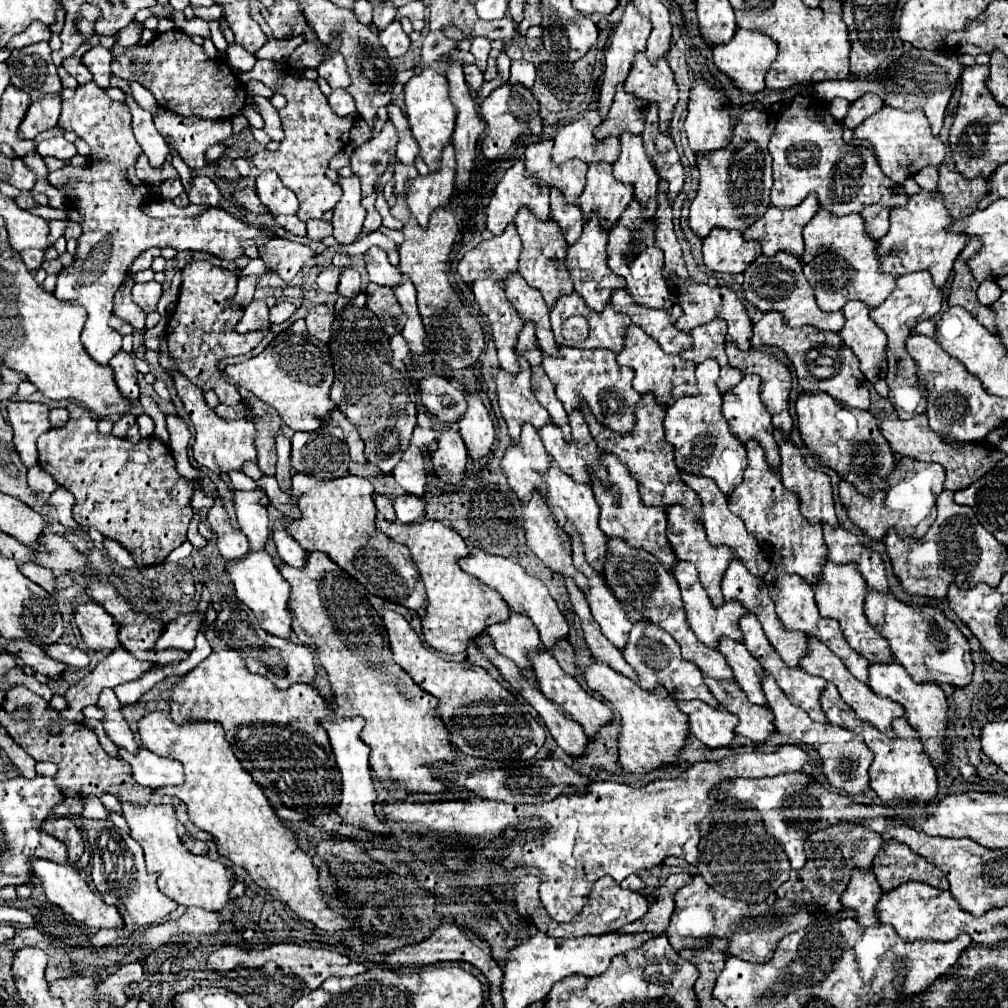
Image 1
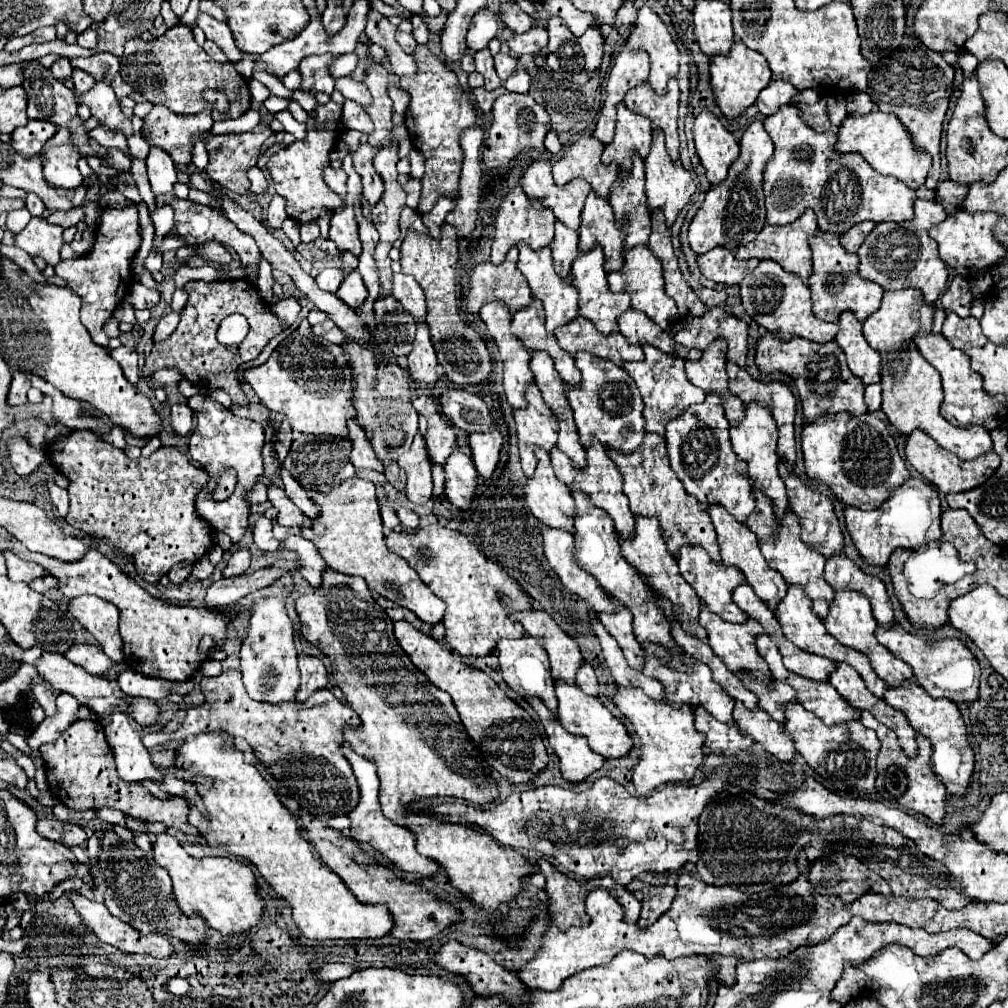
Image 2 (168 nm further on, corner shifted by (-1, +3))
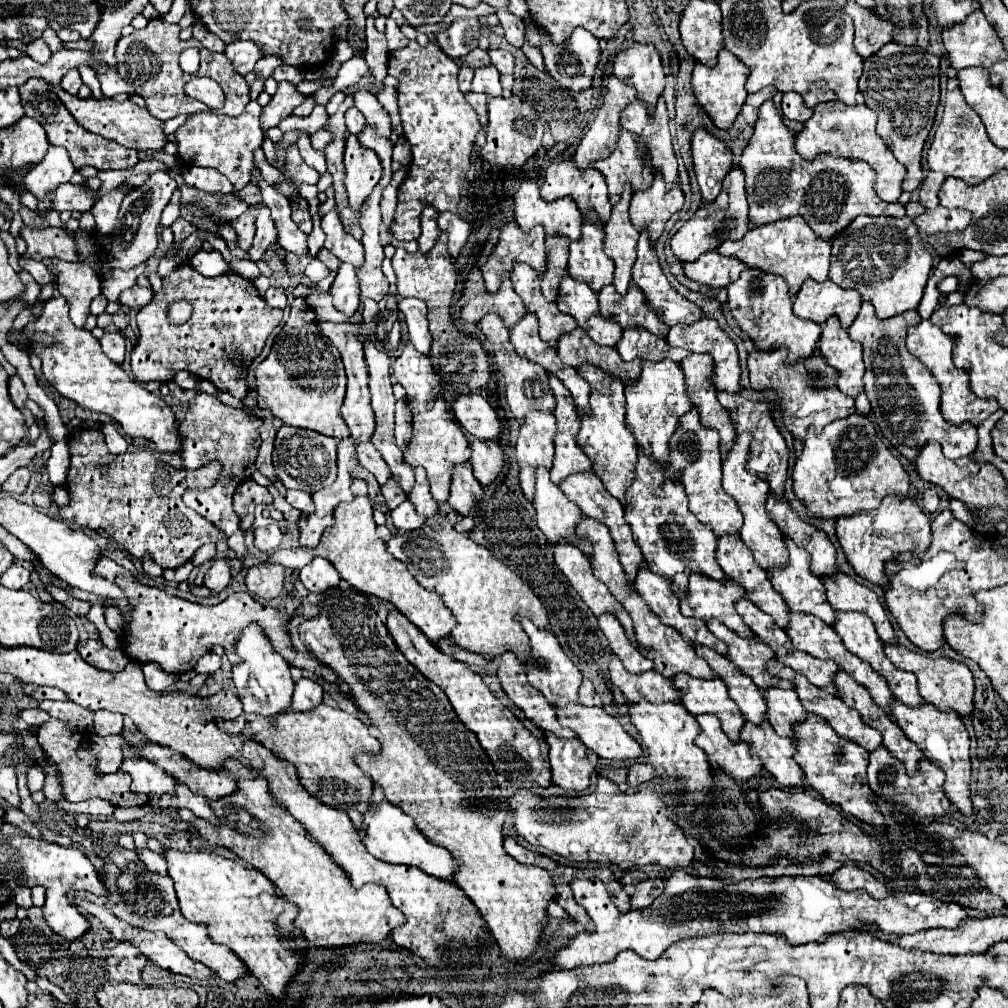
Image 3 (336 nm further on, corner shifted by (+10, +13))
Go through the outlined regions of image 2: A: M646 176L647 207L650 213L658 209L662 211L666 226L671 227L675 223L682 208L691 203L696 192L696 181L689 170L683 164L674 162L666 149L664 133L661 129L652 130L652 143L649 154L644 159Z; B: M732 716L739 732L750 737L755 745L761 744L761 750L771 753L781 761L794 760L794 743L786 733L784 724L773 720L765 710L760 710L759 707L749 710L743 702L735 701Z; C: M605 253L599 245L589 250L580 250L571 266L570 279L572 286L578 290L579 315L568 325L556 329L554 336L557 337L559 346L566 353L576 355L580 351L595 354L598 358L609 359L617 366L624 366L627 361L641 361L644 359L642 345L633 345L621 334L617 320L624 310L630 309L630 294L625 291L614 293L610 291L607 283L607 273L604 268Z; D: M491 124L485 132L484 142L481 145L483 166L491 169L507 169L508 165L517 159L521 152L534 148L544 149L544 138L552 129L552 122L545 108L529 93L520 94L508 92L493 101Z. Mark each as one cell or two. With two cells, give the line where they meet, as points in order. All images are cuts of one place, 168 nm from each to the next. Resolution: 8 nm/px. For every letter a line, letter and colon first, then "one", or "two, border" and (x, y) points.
A: one
B: one
C: two, border (579, 315), (584, 316), (598, 331), (603, 333), (611, 333), (617, 329)
D: one

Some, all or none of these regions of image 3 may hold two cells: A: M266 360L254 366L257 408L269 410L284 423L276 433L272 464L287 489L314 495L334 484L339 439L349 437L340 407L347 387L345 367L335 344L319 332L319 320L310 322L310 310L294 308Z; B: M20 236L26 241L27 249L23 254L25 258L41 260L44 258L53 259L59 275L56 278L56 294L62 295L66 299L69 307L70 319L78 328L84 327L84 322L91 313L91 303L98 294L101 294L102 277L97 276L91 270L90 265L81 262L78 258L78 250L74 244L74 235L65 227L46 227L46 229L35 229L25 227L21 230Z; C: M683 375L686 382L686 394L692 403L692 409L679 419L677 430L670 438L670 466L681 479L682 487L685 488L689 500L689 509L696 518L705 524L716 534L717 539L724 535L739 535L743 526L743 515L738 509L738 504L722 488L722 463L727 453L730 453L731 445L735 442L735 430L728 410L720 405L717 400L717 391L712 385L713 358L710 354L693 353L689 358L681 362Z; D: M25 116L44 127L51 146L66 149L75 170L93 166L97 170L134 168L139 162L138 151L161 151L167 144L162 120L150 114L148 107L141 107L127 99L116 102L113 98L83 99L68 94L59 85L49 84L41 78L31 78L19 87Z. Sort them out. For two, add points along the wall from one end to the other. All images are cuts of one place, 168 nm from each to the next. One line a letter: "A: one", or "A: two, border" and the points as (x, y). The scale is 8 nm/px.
A: two, border (284, 425), (312, 429), (338, 439)
B: two, border (53, 259), (67, 261), (80, 261)
C: two, border (693, 407), (696, 408), (700, 422), (717, 432), (719, 451), (723, 458)
D: two, border (49, 84), (48, 87), (65, 105), (67, 111), (88, 131), (98, 133), (137, 151)

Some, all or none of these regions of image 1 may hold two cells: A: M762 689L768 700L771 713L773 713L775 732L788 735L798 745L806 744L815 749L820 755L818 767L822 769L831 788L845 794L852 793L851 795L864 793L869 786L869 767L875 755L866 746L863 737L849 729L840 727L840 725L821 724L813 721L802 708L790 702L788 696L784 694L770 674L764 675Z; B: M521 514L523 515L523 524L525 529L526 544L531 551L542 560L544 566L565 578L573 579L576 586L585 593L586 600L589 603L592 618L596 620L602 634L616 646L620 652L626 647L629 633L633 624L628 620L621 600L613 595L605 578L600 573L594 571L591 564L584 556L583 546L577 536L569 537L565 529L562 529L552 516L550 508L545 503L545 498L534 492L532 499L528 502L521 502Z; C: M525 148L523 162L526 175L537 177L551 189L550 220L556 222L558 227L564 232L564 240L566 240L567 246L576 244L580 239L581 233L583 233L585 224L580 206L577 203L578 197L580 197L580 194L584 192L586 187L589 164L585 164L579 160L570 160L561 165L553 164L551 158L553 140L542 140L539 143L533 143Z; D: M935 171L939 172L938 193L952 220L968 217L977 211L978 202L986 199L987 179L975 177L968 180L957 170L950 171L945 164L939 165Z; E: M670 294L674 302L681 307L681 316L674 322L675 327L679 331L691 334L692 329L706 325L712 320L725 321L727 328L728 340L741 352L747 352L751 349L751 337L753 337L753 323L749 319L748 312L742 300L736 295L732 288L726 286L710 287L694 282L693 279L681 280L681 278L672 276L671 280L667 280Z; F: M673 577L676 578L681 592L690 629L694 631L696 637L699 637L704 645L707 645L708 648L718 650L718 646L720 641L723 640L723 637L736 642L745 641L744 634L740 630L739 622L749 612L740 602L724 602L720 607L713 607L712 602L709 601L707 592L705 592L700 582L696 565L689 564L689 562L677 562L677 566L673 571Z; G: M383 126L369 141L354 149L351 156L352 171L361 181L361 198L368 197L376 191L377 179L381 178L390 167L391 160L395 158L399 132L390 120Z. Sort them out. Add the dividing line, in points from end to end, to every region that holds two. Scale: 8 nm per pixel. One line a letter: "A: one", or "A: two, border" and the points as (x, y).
A: one
B: two, border (572, 538), (570, 540), (572, 563), (588, 581), (586, 594)
C: two, border (551, 190), (555, 189), (569, 204), (576, 204)
D: one
E: one
F: one
G: one

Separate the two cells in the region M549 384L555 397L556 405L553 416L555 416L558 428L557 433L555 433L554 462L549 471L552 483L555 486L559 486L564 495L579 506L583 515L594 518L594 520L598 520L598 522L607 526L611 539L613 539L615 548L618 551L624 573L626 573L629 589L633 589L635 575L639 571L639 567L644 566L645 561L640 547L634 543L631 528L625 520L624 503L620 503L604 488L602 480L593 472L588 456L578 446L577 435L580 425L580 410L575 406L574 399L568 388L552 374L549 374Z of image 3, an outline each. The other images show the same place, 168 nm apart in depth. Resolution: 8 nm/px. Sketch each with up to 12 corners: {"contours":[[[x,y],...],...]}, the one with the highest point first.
{"contours":[[[552,374],[554,462],[560,487],[567,476],[593,469],[577,443],[580,410]],[[593,471],[559,488],[583,515],[607,526],[629,589],[645,561],[625,520],[624,503]]]}

